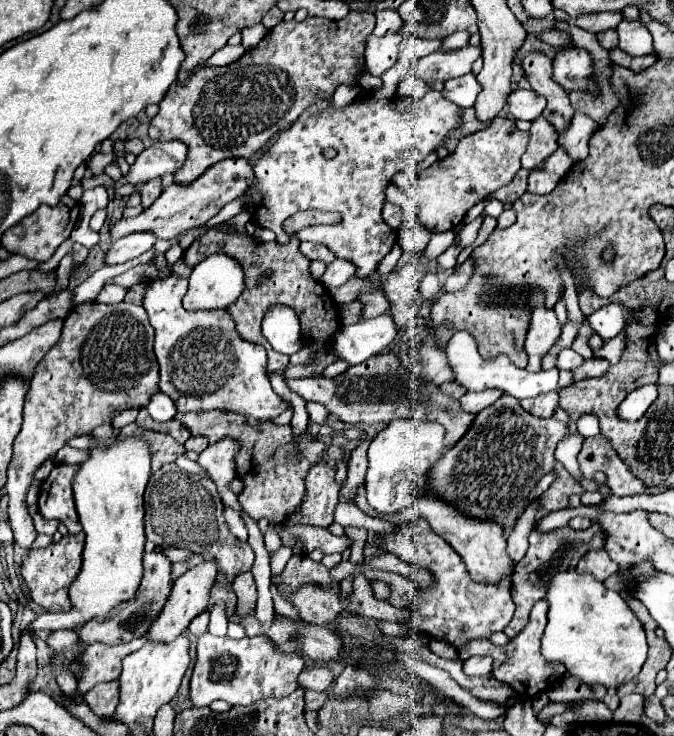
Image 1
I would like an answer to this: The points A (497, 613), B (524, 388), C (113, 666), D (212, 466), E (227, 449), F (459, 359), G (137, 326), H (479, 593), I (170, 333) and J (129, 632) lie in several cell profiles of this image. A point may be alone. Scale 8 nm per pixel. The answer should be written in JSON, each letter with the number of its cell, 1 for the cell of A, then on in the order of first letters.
{"A":1,"B":2,"C":3,"D":4,"E":4,"F":2,"G":5,"H":1,"I":6,"J":7}

